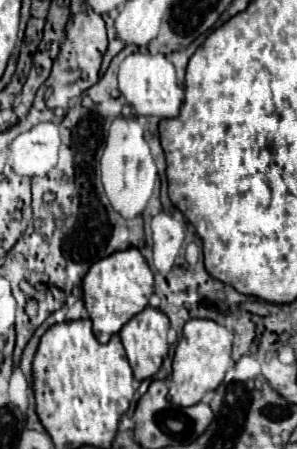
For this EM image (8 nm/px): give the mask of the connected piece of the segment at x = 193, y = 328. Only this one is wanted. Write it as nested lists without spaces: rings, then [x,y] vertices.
[[[192,318],[184,326],[184,334],[174,350],[174,372],[168,382],[168,402],[176,406],[194,406],[208,390],[214,390],[224,380],[228,366],[232,364],[232,332],[214,320]]]

